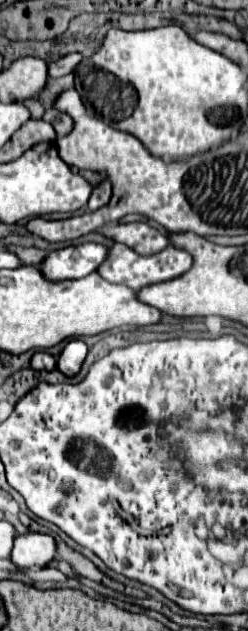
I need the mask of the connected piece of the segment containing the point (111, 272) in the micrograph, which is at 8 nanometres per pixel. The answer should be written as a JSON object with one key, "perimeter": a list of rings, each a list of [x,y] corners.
{"perimeter":[[[112,244],[112,250],[110,250],[110,256],[106,258],[106,262],[98,268],[100,276],[110,280],[110,282],[118,282],[118,284],[126,284],[128,288],[134,288],[134,290],[140,290],[144,286],[150,286],[150,284],[158,284],[158,282],[166,282],[166,280],[172,280],[172,278],[178,278],[182,276],[184,272],[188,272],[192,268],[194,260],[192,256],[184,249],[176,248],[172,244],[169,244],[162,251],[152,254],[152,256],[142,256],[138,252],[134,252],[132,248],[128,248],[126,244]]]}

